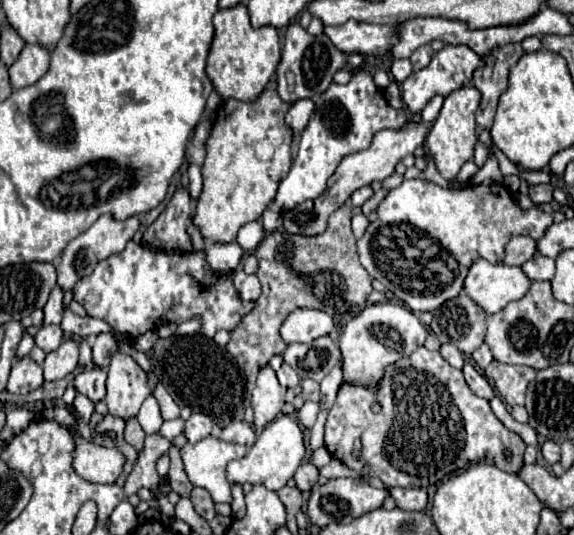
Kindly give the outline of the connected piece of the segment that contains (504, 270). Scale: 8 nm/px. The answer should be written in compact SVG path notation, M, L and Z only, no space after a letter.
M479 258L469 268L463 290L487 314L495 314L509 302L525 296L529 286L531 282L519 266L489 264Z

